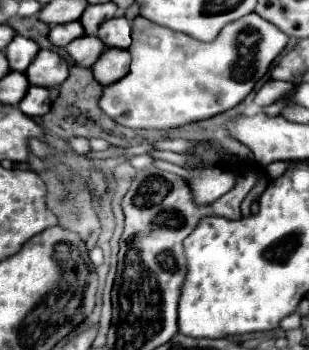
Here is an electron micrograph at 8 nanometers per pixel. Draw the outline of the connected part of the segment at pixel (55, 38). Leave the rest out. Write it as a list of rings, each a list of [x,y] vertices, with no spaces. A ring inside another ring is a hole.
[[[73,21],[73,23],[65,23],[65,25],[53,25],[51,31],[49,31],[49,41],[55,45],[55,47],[65,47],[69,45],[73,39],[77,37],[83,37],[83,27],[79,21]]]

